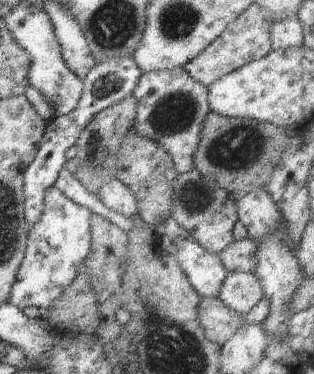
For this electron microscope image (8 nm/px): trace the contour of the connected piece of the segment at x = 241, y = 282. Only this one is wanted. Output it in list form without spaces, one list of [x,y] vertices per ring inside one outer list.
[[[230,272],[219,290],[218,297],[231,310],[244,316],[253,310],[264,296],[263,288],[254,273]]]

